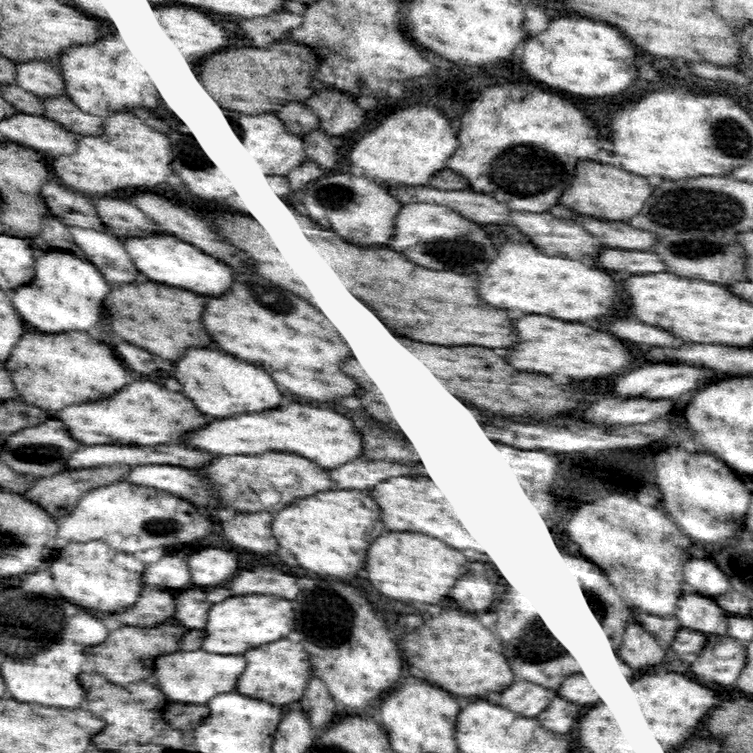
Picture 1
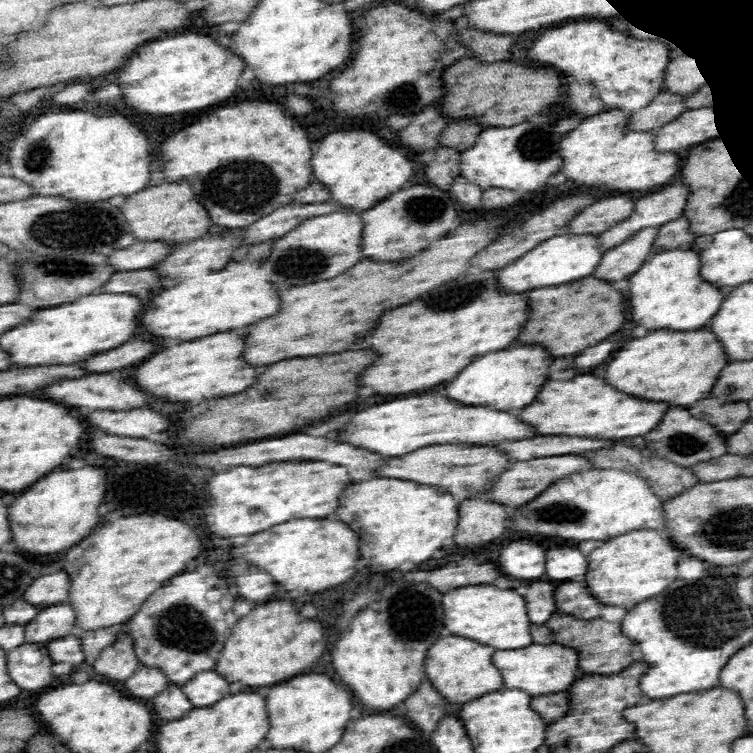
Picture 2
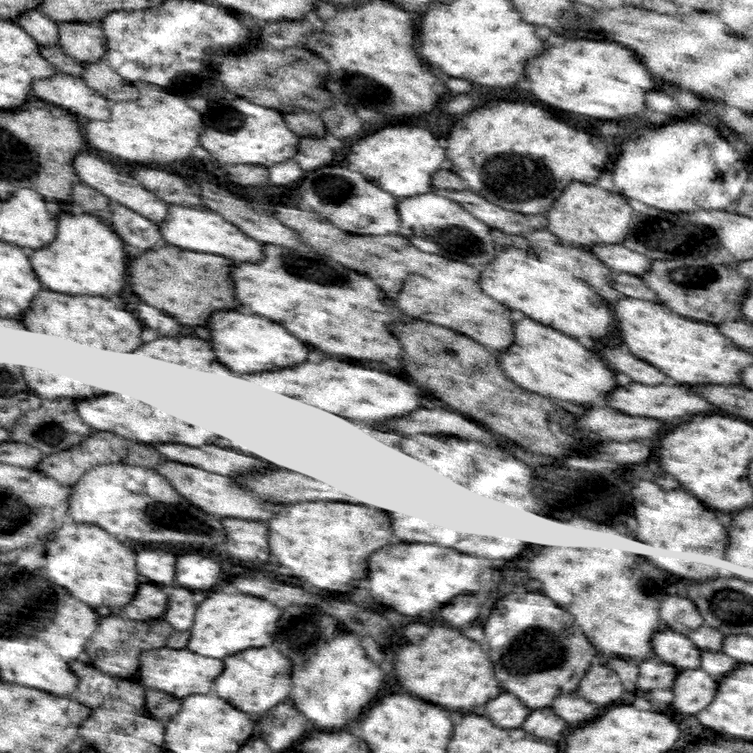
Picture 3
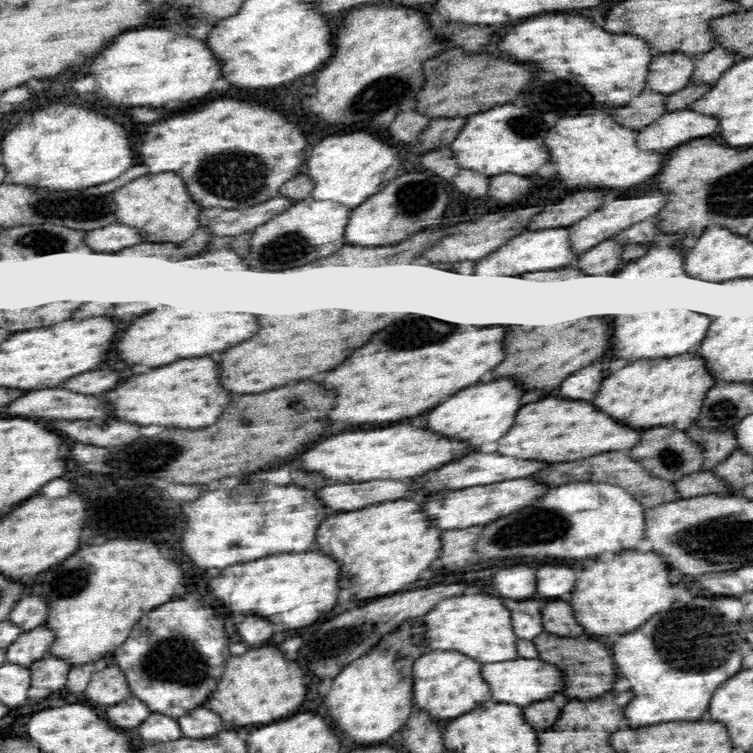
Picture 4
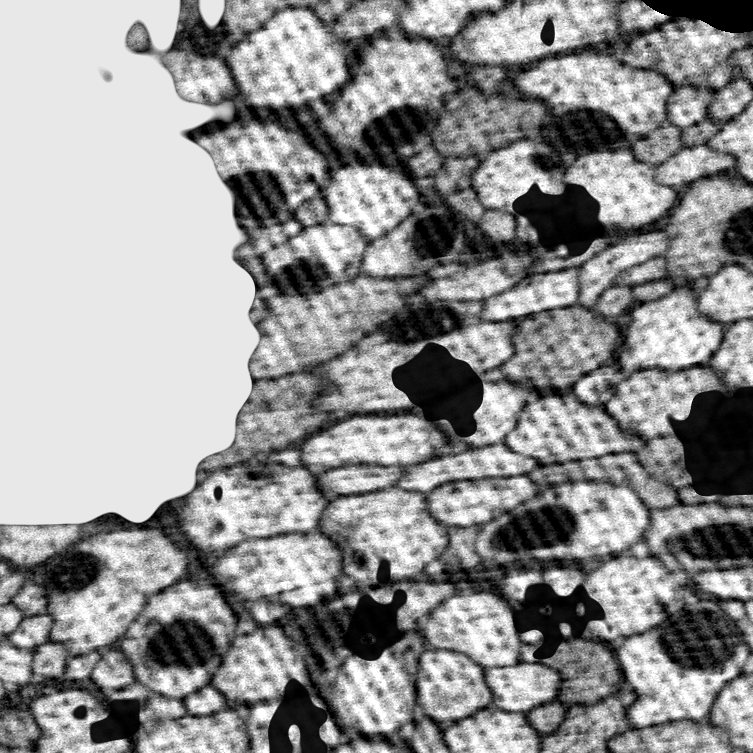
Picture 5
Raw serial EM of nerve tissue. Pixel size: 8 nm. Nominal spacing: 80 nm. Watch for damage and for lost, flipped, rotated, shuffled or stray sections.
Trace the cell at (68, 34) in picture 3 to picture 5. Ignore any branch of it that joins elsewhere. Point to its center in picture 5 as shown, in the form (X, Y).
(685, 107)

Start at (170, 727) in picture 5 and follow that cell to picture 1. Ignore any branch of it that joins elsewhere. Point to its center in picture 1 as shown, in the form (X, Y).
(514, 749)

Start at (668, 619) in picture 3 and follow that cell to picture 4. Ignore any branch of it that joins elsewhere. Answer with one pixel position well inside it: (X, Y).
(28, 614)

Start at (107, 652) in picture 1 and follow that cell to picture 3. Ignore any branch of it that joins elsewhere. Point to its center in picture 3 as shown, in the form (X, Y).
(115, 647)

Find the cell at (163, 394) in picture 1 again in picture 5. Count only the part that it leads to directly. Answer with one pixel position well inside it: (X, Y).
(553, 430)

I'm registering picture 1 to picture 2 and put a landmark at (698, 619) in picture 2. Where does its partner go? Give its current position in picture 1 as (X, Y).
(34, 633)

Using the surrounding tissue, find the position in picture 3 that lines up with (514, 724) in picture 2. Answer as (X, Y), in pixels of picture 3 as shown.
(192, 728)

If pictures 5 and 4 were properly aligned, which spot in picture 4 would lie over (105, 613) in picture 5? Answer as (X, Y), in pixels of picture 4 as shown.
(94, 630)

